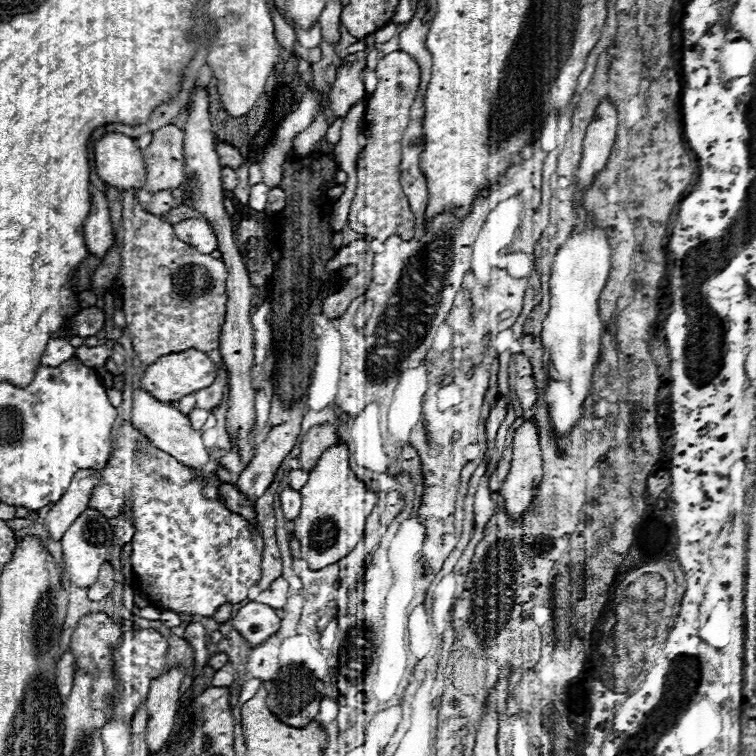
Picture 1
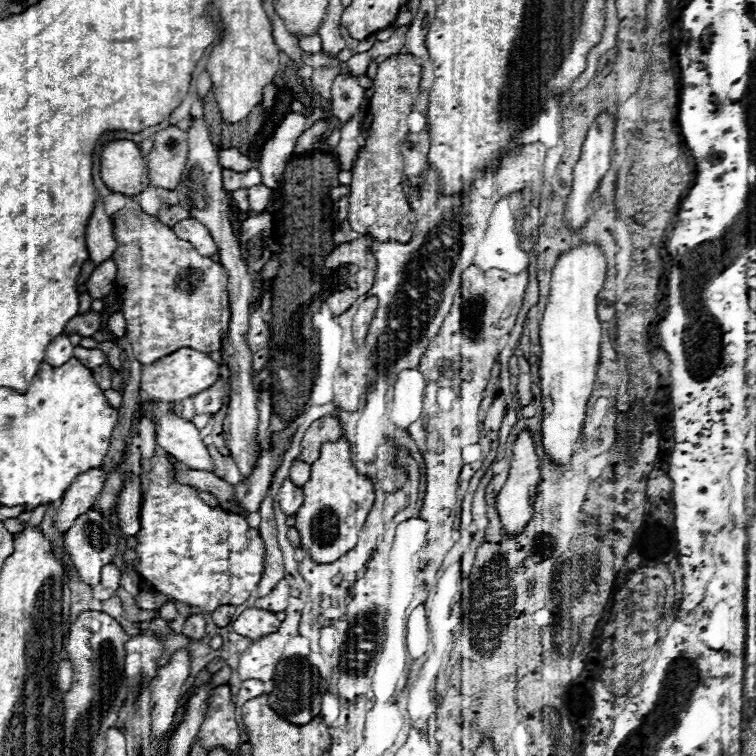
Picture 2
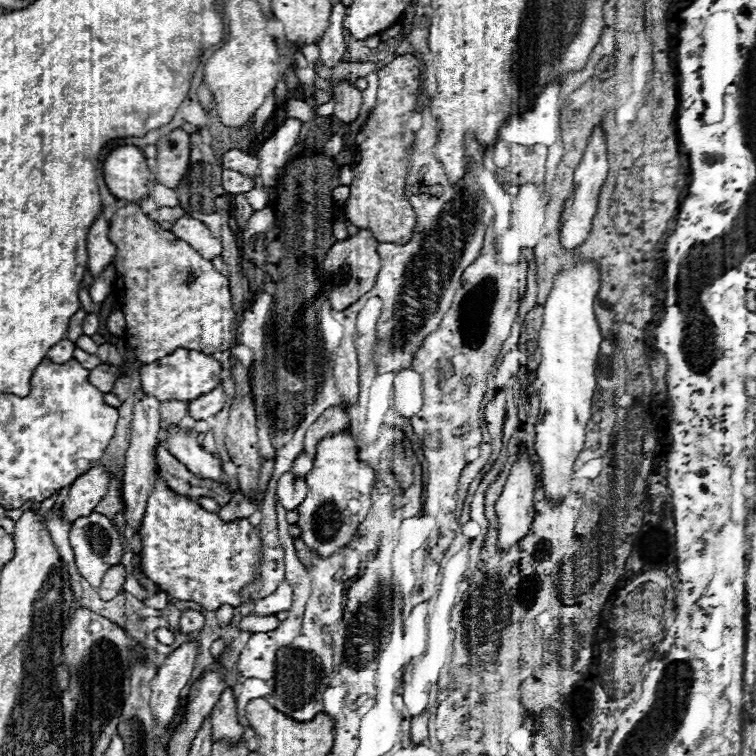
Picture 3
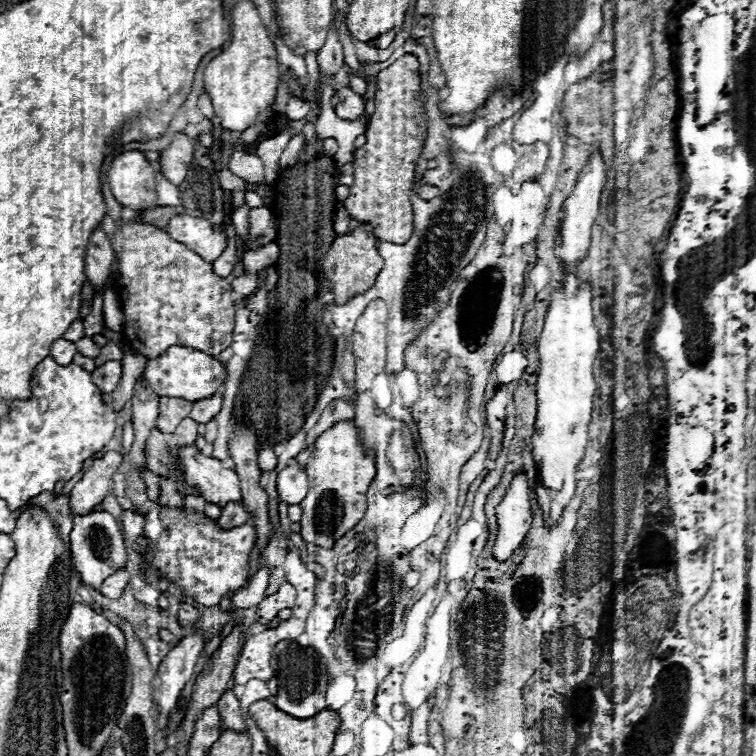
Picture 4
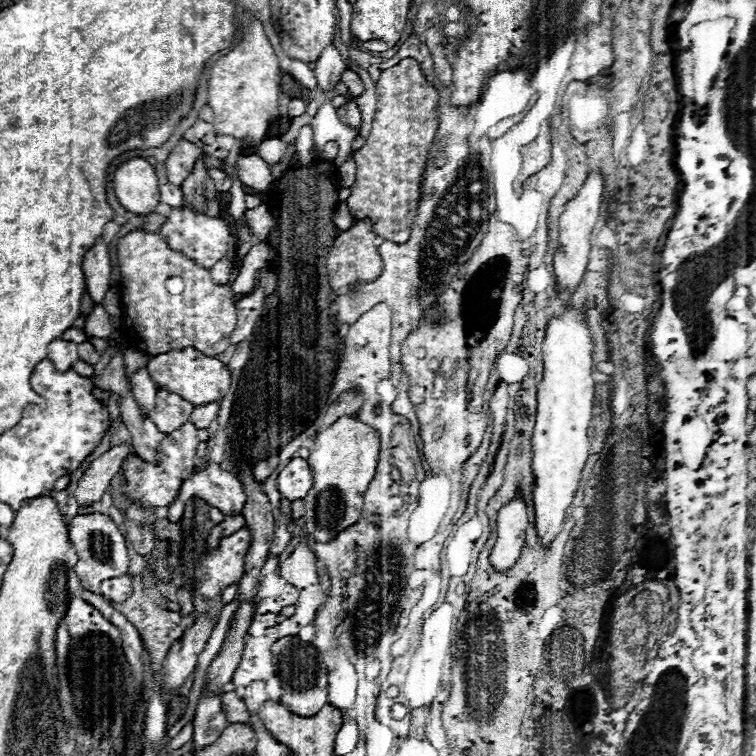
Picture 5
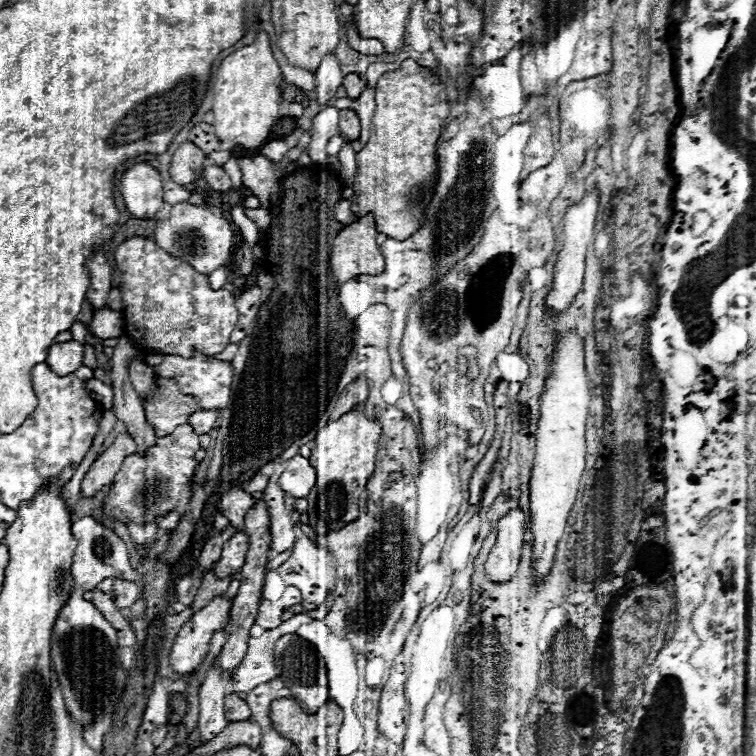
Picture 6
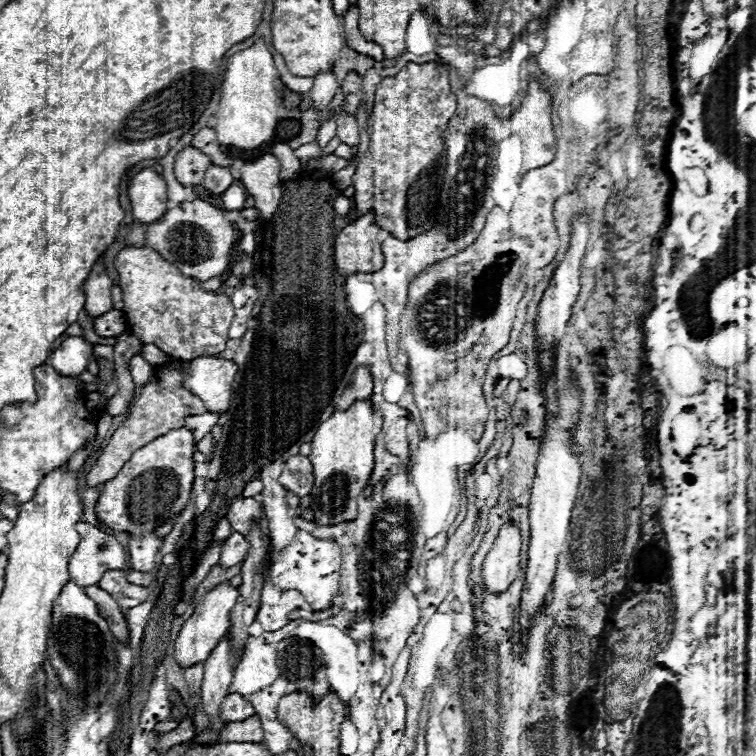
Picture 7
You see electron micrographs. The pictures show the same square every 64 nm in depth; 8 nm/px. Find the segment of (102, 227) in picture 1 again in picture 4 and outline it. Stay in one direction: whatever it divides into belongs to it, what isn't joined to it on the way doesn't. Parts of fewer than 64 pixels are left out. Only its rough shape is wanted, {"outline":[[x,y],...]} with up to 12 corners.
{"outline":[[104,228],[90,236],[86,276],[94,288],[106,282],[114,250]]}

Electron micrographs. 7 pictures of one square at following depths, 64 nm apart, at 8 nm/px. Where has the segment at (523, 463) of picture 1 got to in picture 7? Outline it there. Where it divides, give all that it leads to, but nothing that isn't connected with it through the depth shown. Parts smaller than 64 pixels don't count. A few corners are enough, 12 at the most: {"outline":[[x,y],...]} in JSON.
{"outline":[[500,528],[482,564],[490,592],[504,592],[520,570],[520,528]]}

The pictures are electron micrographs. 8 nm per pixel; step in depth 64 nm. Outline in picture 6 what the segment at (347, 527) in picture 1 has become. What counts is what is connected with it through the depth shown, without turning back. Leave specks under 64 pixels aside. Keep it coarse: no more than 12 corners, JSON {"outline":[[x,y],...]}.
{"outline":[[362,404],[314,438],[316,534],[358,518],[380,424]]}

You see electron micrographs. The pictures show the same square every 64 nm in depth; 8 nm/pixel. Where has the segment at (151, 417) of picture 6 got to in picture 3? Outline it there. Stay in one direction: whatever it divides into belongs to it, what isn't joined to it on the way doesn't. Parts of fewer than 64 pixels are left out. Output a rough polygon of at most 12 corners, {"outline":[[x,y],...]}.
{"outline":[[162,402],[162,428],[188,414],[188,402]]}

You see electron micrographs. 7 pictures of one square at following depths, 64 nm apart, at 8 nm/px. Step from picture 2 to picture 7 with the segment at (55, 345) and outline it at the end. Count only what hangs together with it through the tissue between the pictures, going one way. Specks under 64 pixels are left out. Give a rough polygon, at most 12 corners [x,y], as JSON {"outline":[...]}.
{"outline":[[70,336],[50,352],[48,364],[62,376],[86,370],[92,348]]}

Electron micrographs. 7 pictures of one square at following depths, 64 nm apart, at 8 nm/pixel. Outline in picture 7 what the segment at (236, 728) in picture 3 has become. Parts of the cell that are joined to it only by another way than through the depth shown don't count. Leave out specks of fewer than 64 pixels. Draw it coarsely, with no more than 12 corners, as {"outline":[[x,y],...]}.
{"outline":[[240,694],[224,698],[224,722],[242,722],[254,708]]}

